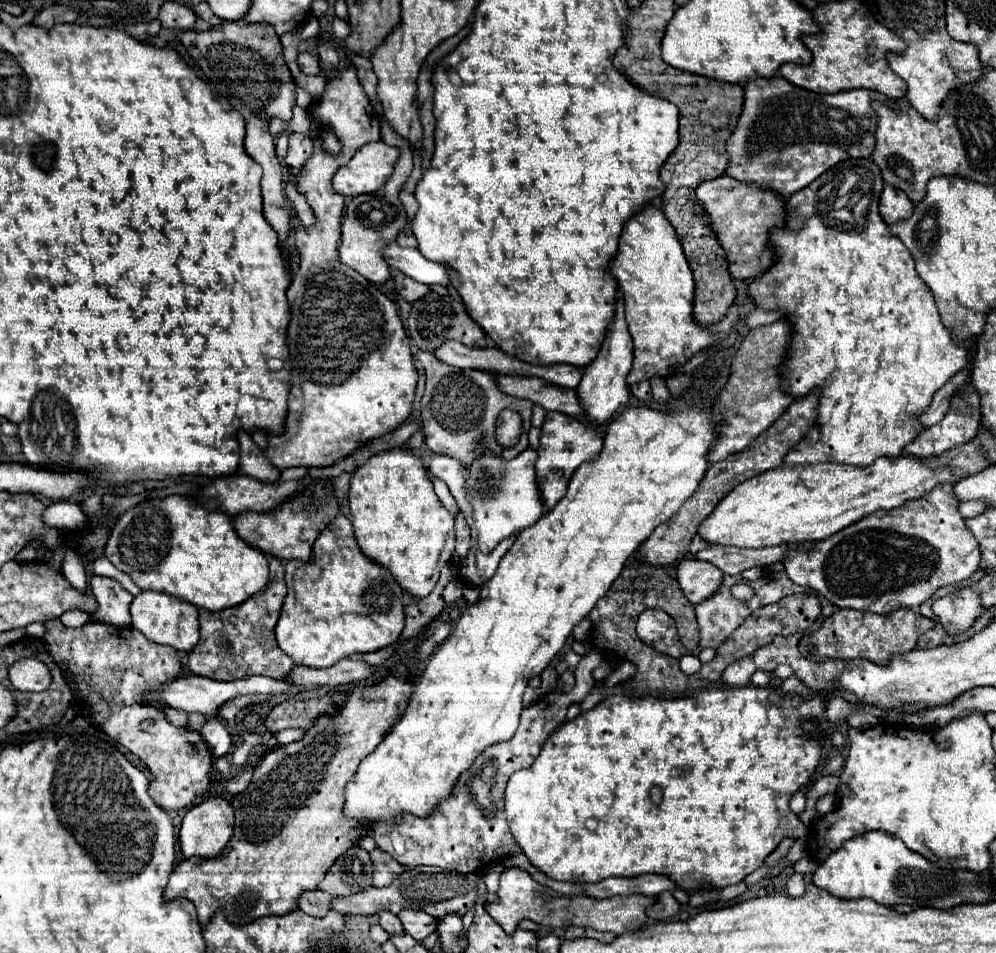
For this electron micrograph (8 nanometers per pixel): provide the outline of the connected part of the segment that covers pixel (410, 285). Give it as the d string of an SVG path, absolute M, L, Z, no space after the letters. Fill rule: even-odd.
M394 273L394 281L396 281L396 289L398 293L408 301L408 303L414 303L418 299L422 299L422 295L428 295L432 289L424 283L418 283L410 277L406 277L404 273Z

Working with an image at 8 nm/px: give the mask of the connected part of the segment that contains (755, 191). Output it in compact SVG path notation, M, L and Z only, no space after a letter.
M728 175L704 181L696 187L698 203L704 207L708 225L716 235L718 243L726 251L728 271L734 279L754 279L774 263L774 251L768 243L768 231L774 225L782 225L784 219L784 199L776 197L772 191L762 191L760 187L732 181Z

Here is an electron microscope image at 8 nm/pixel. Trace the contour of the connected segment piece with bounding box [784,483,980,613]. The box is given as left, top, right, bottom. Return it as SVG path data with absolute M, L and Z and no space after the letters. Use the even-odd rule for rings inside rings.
M954 483L940 485L932 489L922 499L914 499L898 509L876 511L854 525L838 531L836 535L818 541L808 549L792 549L784 559L784 569L788 577L806 585L820 595L824 595L836 607L850 607L870 613L890 613L898 607L918 609L920 603L928 601L940 587L956 585L968 579L980 563L980 549L974 535L964 525L962 515L958 513L958 499L952 493Z

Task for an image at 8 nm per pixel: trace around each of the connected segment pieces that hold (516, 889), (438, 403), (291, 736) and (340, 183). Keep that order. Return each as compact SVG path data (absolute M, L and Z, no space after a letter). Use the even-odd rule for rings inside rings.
M518 867L502 871L498 897L500 897L500 901L490 903L486 911L506 933L514 933L516 925L522 919L532 919L534 923L548 925L548 927L560 927L560 921L562 921L562 925L592 927L596 931L610 931L614 935L632 933L632 931L638 931L648 921L646 907L652 903L652 899L648 899L644 895L626 895L626 897L620 895L620 897L610 897L610 899L590 899L584 895L564 897L564 895L552 891L550 887L536 883L530 877L530 873L526 873L524 869L518 869Z
M418 351L416 359L424 365L426 371L426 389L422 397L422 431L426 435L426 445L430 451L438 455L454 455L456 459L462 459L464 463L470 461L480 447L476 441L482 437L484 445L492 451L498 451L498 455L506 455L512 459L520 451L528 447L528 429L530 429L530 417L532 417L532 403L512 397L508 393L502 393L498 387L498 379L488 371L460 371L452 365L446 365L444 361L436 359L434 353ZM502 409L518 411L524 421L524 433L520 441L514 447L502 447L496 441L496 417Z
M282 729L282 731L276 731L274 733L274 737L278 739L280 745L288 745L292 741L298 741L302 735L304 735L302 729Z
M384 141L362 145L350 163L334 175L332 185L338 193L350 197L378 191L392 177L398 157L398 147L386 145Z

